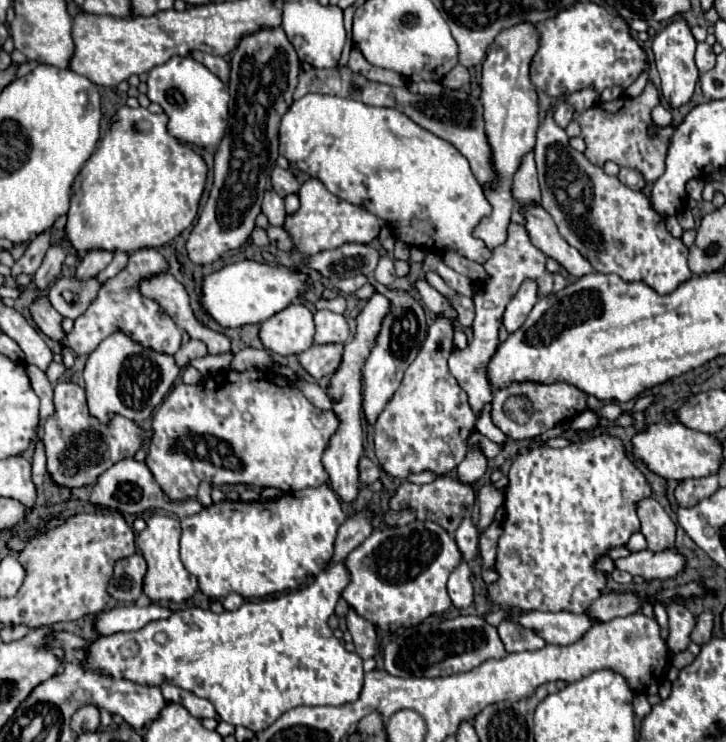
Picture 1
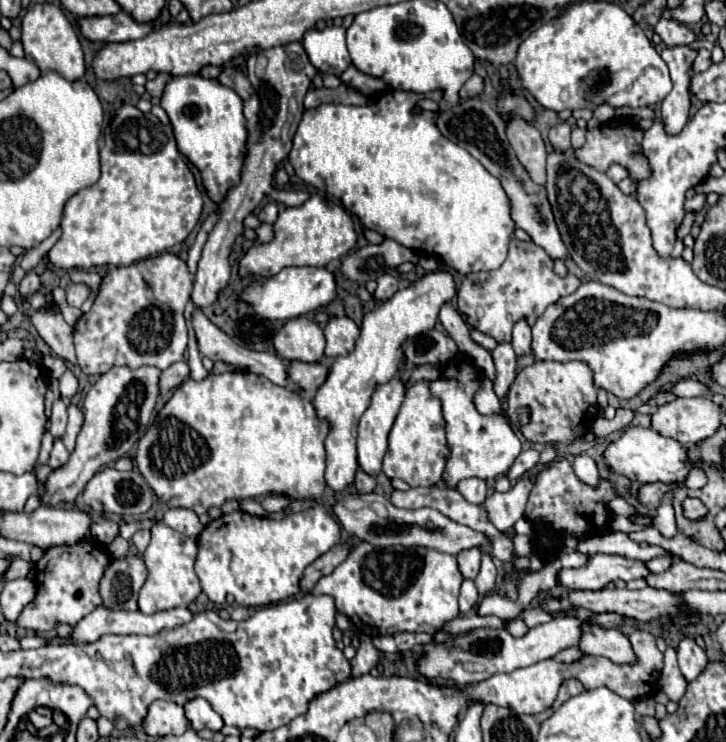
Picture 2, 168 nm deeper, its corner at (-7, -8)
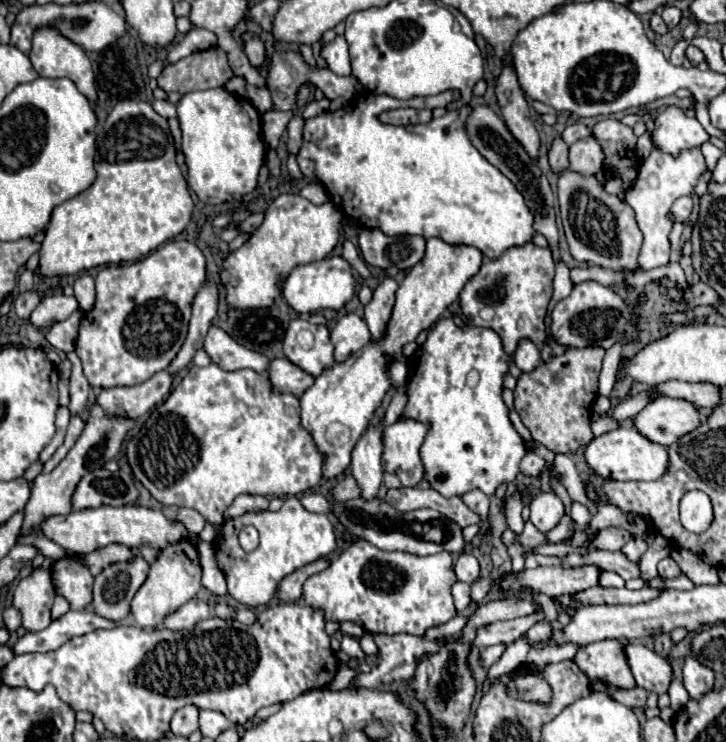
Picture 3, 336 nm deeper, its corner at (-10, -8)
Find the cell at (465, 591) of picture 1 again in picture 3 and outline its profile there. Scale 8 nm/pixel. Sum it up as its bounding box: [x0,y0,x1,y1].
[452,581,472,613]

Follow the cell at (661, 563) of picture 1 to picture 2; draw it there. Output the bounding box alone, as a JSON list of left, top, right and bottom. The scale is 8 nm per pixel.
[557,553,649,589]

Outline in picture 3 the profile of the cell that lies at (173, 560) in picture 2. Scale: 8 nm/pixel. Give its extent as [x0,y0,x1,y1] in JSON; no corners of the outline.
[132,539,202,629]

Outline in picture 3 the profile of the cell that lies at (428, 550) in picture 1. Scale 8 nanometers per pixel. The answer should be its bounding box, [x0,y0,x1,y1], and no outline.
[302,539,456,635]

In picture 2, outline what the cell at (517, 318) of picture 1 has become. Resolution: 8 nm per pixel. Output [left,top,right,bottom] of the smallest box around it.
[511,319,531,357]

